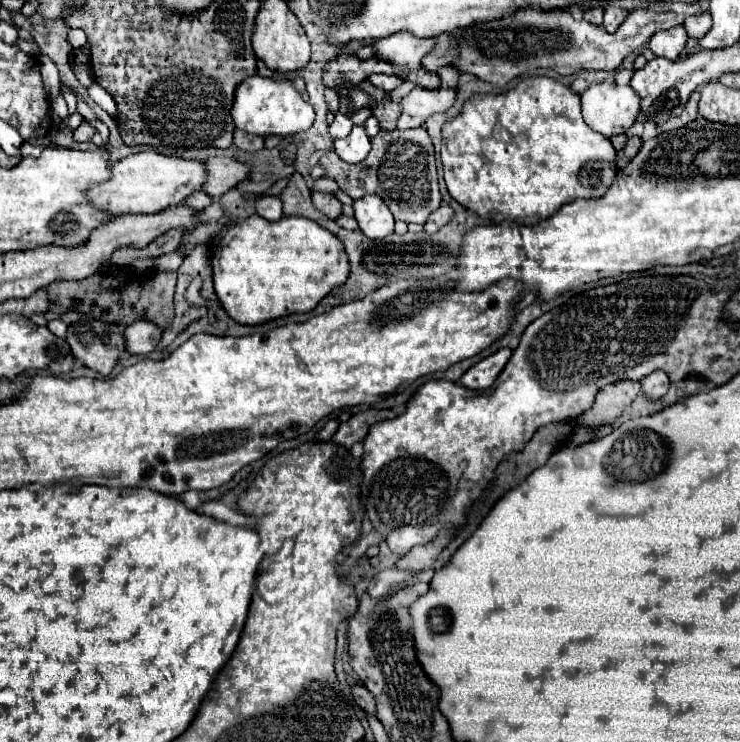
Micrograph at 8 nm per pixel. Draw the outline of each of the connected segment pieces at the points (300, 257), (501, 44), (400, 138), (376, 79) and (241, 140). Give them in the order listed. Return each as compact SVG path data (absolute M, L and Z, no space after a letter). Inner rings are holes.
M251 215L243 223L227 227L219 239L217 257L213 261L215 293L223 309L229 313L229 317L241 325L261 325L267 321L281 319L285 315L313 311L317 303L325 295L329 295L335 287L341 287L341 283L345 283L347 277L349 277L349 261L343 243L315 221L297 215L283 217L281 221L275 223Z
M651 3L645 9L631 11L617 33L607 33L603 27L593 27L583 19L577 21L567 11L547 13L527 9L505 19L477 23L475 27L457 31L455 35L459 35L461 41L459 59L453 63L453 67L457 67L463 73L473 73L495 87L503 87L513 77L539 67L553 69L559 75L573 75L581 69L613 71L629 53L643 47L657 31L681 25L687 17L703 13L705 7L707 5L703 3Z
M407 129L407 131L379 131L371 139L369 155L357 163L343 163L335 153L325 153L319 163L325 167L327 177L335 179L351 199L361 199L363 195L377 193L391 209L397 221L405 223L425 223L427 217L439 209L441 193L437 185L435 151L427 129Z
M375 73L373 77L369 77L369 81L375 85L375 87L379 87L379 89L383 89L383 91L393 91L393 89L397 89L401 83L403 83L403 79L401 77L395 77L395 75L383 75L383 73Z
M239 129L235 131L233 141L235 141L235 145L237 145L239 149L243 149L243 151L259 151L259 149L263 149L263 143L265 143L263 137L251 135L251 133L245 133L245 131L239 131Z

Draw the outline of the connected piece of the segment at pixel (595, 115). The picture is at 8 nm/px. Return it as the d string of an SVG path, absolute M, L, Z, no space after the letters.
M607 81L595 83L581 93L583 119L593 131L613 137L625 133L635 123L639 101L641 97L637 97L629 85L619 87Z

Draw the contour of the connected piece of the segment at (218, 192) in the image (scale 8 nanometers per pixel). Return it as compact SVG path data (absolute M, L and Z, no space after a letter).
M211 157L205 161L205 165L207 165L207 181L203 185L203 191L211 197L221 197L231 187L247 179L251 171L247 163L229 157Z

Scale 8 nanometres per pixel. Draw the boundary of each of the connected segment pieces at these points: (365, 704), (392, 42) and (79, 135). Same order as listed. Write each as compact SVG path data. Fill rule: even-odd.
M353 685L353 687L351 687L351 693L353 693L353 697L355 697L355 703L357 703L365 713L375 715L375 701L373 701L373 695L371 695L365 687Z
M393 33L385 39L379 39L373 43L375 55L407 69L419 69L423 57L429 53L429 49L435 47L433 37L415 37L413 33Z
M83 121L83 123L73 131L73 139L79 141L79 143L83 143L83 141L91 141L93 133L95 133L95 129L93 129L89 123Z

